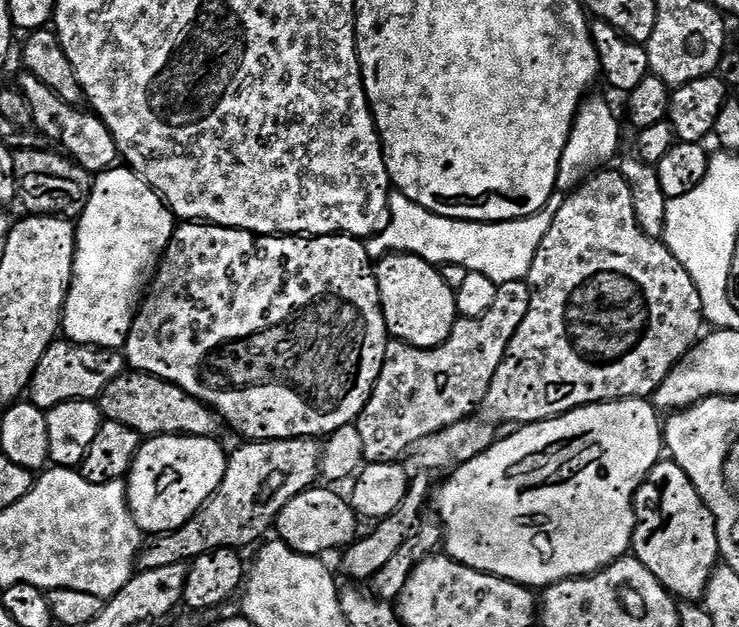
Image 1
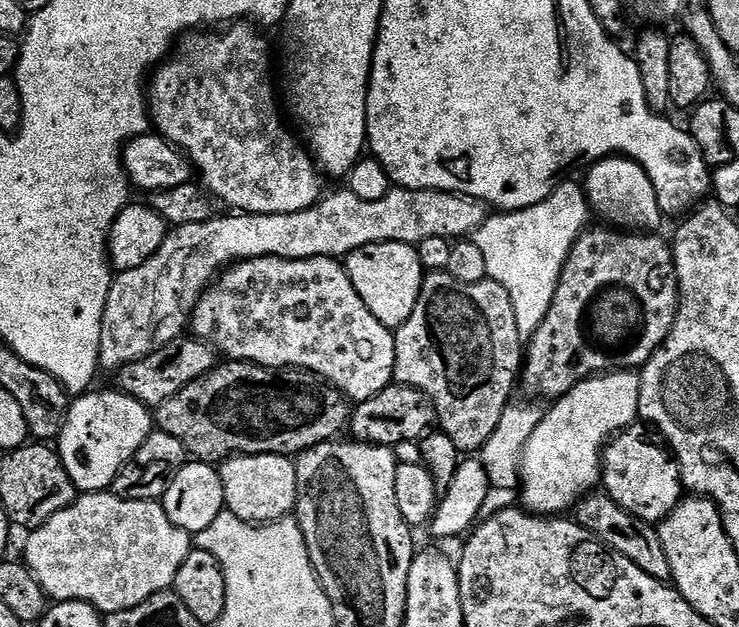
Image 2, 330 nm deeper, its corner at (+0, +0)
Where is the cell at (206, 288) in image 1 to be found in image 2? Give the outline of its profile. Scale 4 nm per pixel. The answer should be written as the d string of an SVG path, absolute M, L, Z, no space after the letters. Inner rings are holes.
M263 256L233 264L196 305L192 312L190 332L195 339L212 345L221 357L232 362L313 372L315 376L333 384L352 402L374 398L374 394L387 388L394 380L396 338L393 329L378 322L378 318L366 310L366 302L358 298L358 290L354 290L348 271L334 256L305 260Z

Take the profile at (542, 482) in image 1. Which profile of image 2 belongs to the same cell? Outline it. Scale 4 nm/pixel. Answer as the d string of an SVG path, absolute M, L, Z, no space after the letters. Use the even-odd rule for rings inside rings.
M617 370L609 372L607 374L601 374L599 376L593 376L590 380L584 380L578 386L574 386L574 390L570 390L565 396L561 396L559 400L555 401L551 405L552 408L543 413L538 422L538 426L534 430L534 434L530 434L530 442L526 442L524 447L524 457L520 463L520 484L522 485L522 504L527 511L533 514L539 514L549 518L559 517L567 510L575 509L578 501L589 495L593 491L592 488L601 483L602 480L602 457L604 455L604 449L609 440L616 435L617 432L623 432L624 429L629 428L631 424L637 423L640 415L640 377L635 371L632 370Z

